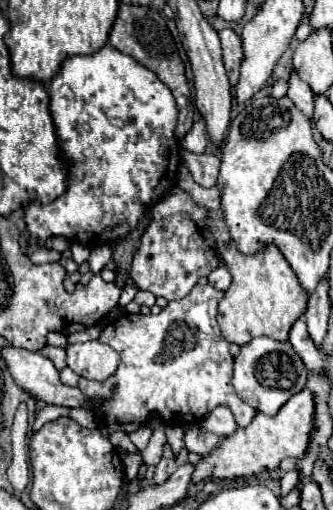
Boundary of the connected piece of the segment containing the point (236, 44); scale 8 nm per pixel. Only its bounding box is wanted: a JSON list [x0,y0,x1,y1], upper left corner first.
[218,28,242,84]

